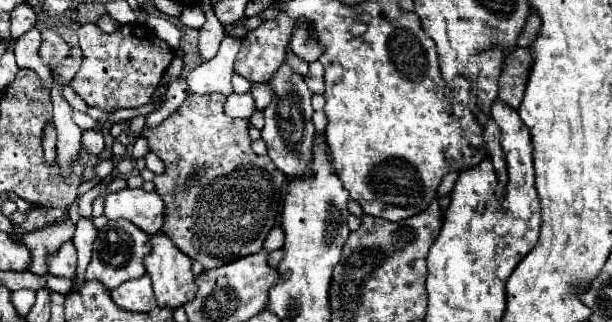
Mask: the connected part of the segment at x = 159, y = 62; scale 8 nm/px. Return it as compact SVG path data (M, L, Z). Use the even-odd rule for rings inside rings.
M84 24L78 28L78 40L84 60L70 86L88 106L96 106L104 112L150 104L154 88L174 58L172 48L160 38L152 40L144 24L126 24L114 34L104 34L96 24Z

